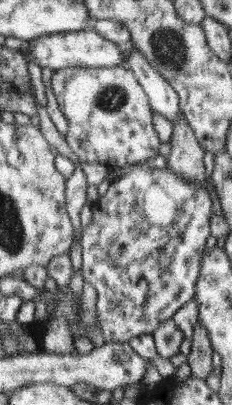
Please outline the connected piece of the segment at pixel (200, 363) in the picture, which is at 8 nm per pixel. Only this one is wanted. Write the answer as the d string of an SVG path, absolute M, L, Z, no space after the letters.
M200 321L194 327L194 335L191 337L191 352L187 355L187 361L192 368L193 379L204 379L209 381L213 371L212 353L208 329L200 325Z

